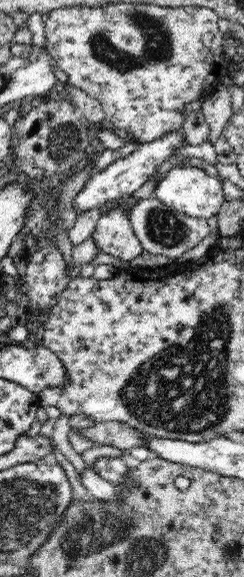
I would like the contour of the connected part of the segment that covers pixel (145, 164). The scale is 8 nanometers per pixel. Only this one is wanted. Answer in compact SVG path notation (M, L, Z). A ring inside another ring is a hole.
M181 131L168 134L166 138L160 138L160 140L154 140L154 142L138 144L138 150L132 152L130 156L116 160L106 169L96 170L90 176L91 178L86 182L86 185L78 192L76 198L74 198L74 203L72 203L74 211L80 214L89 210L98 209L101 206L105 206L106 203L121 203L125 199L128 199L136 190L149 182L154 170L163 164L166 158L173 156L177 147L184 144L184 136Z

